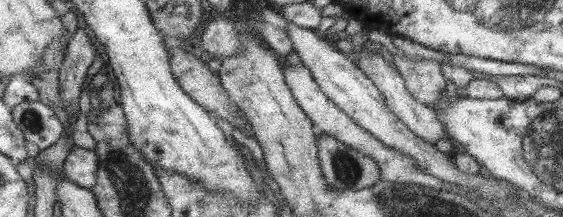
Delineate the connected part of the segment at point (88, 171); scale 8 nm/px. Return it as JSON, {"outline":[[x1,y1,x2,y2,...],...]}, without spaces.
{"outline":[[74,146,64,165,66,175,81,187,91,189,97,181,99,157,95,151]]}

